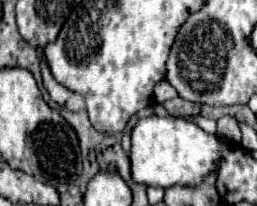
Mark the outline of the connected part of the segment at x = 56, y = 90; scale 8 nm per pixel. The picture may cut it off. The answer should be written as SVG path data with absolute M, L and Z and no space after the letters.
M41 64L41 74L43 74L43 84L45 84L45 88L49 90L51 98L53 98L57 104L65 104L67 98L69 98L73 92L65 90L65 86L61 86L59 82L55 82L55 78L51 76L51 72L49 72L49 68L47 68L45 64Z

